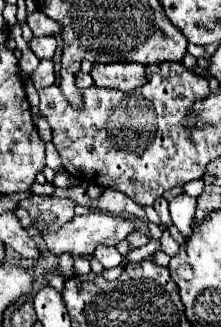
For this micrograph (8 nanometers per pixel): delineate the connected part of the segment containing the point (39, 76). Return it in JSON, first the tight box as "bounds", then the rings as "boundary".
{"bounds":[31,60,55,90],"boundary":[[[41,60],[37,70],[31,74],[31,82],[37,90],[53,86],[55,82],[55,72],[53,72],[53,62],[51,60]]]}

